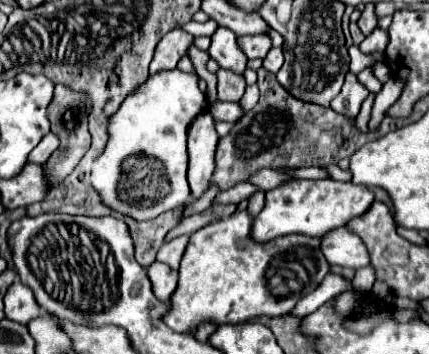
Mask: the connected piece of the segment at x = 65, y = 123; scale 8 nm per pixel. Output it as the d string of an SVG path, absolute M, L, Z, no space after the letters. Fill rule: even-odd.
M57 84L55 86L55 100L53 100L53 108L49 108L49 120L53 124L51 132L61 136L61 152L55 152L45 166L45 174L49 176L49 182L55 186L59 184L69 172L73 172L73 168L79 164L79 160L83 158L83 154L87 152L89 144L91 144L91 134L89 134L89 126L87 126L87 116L91 110L91 100L85 98L85 92L75 92L65 84Z

